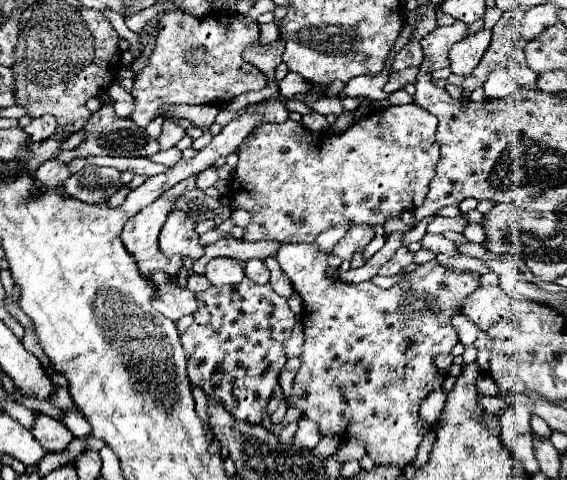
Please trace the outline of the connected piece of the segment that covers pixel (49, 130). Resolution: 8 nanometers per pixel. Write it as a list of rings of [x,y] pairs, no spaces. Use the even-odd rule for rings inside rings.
[[[44,115],[44,117],[40,117],[40,119],[34,119],[34,121],[24,129],[24,133],[28,135],[30,141],[44,141],[44,139],[48,139],[54,131],[56,131],[56,119],[54,119],[54,117],[48,117],[48,115]]]

